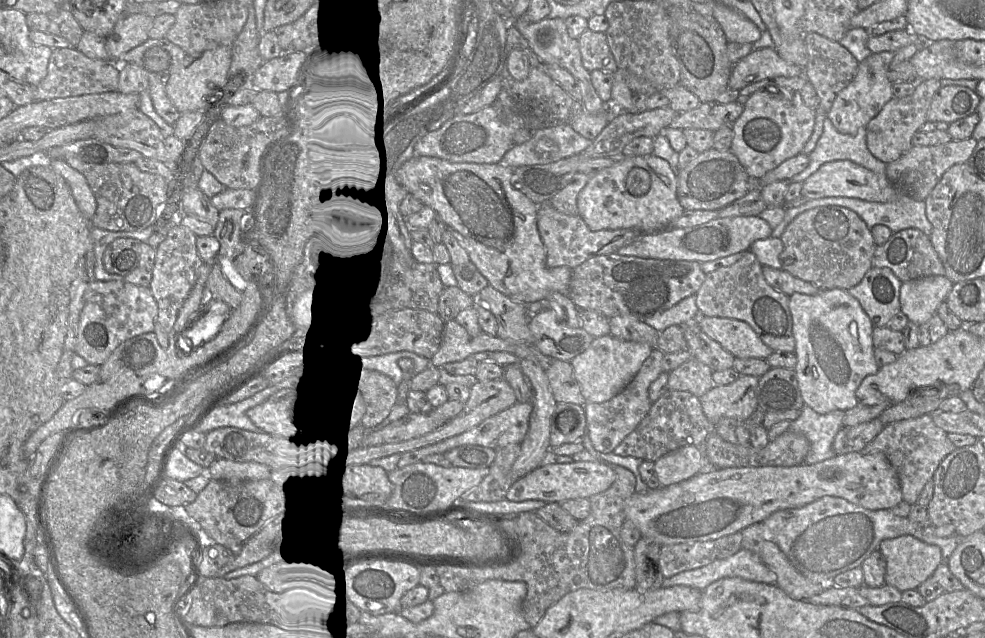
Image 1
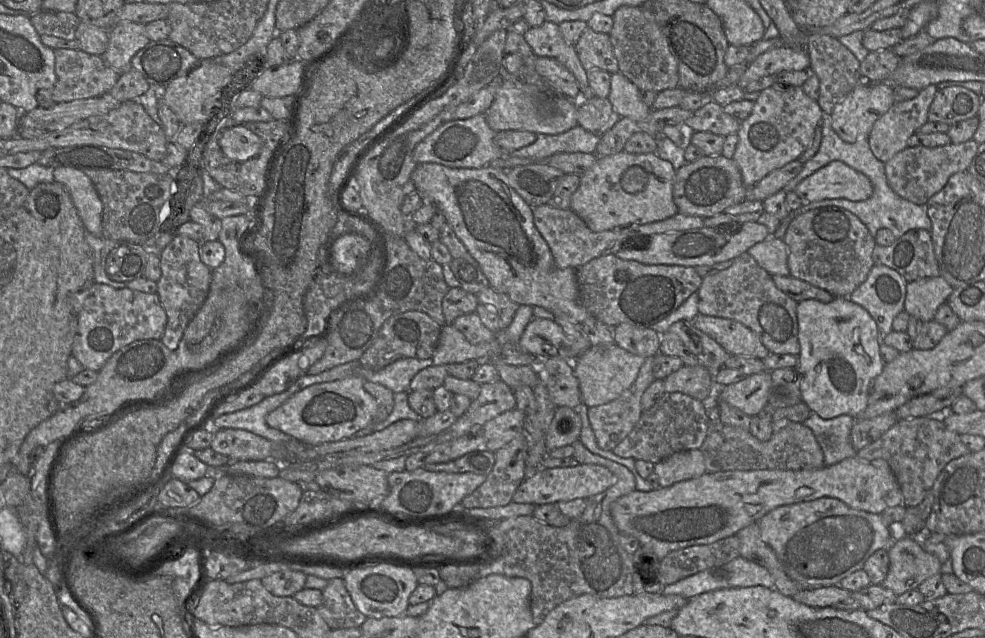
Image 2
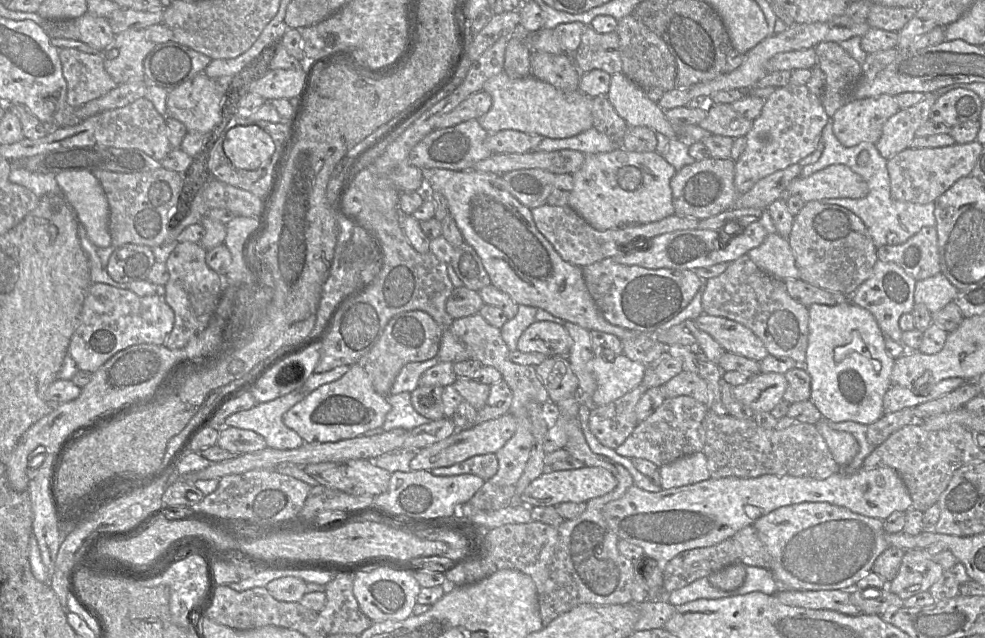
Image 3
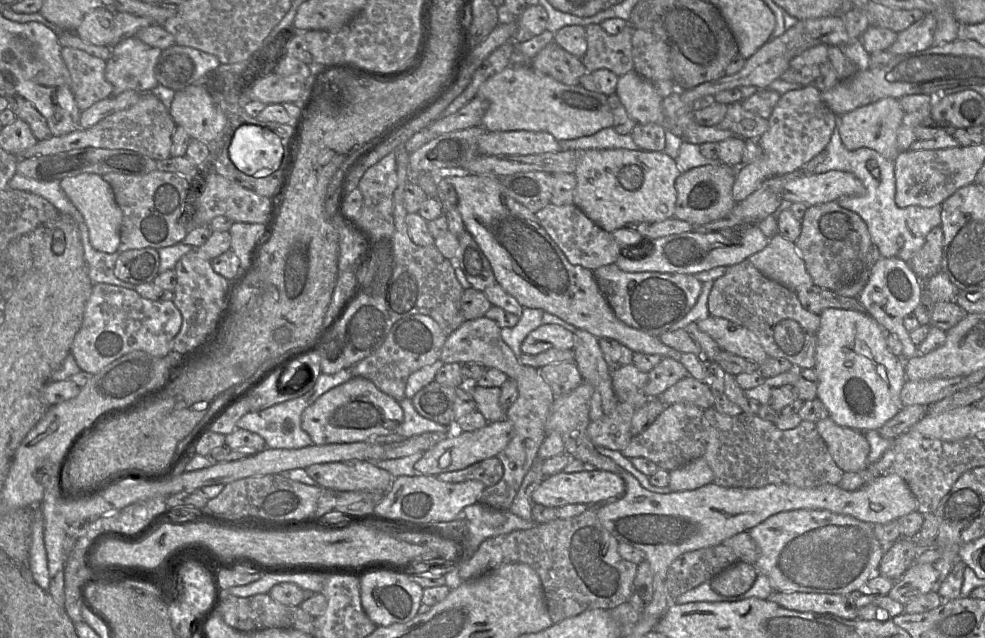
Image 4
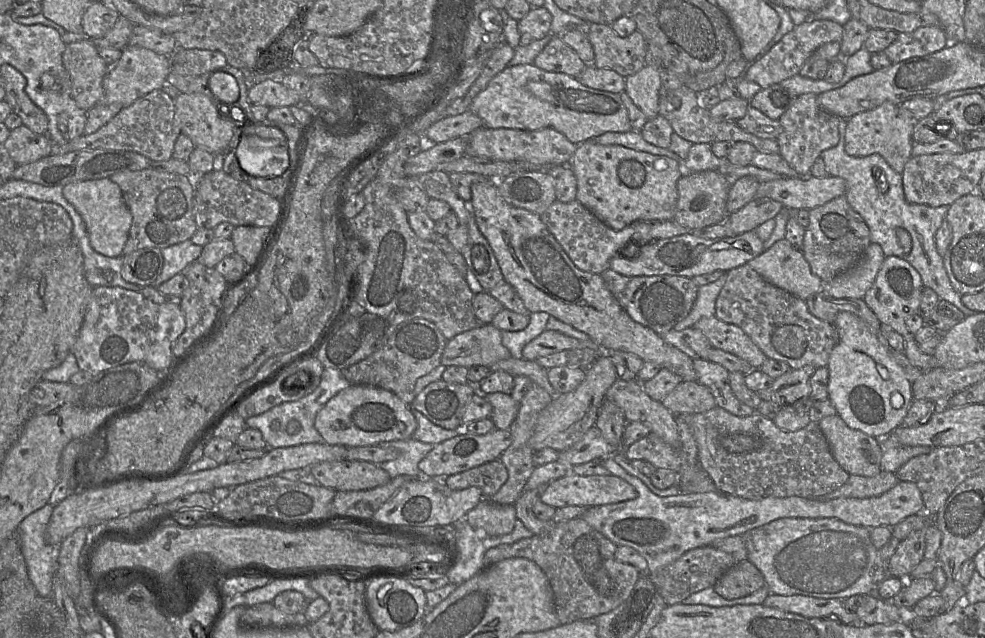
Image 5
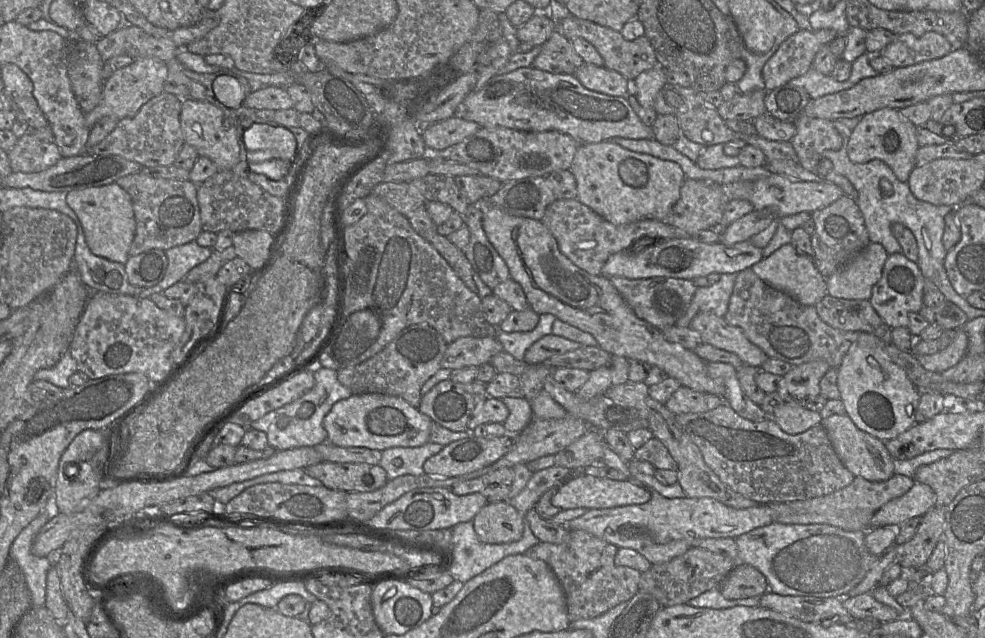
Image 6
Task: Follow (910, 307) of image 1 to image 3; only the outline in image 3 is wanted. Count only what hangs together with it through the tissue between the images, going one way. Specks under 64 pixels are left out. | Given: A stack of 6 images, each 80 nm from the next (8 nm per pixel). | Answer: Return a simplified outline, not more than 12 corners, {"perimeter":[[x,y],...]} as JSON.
{"perimeter":[[944,274],[916,282],[915,304],[931,314],[953,302],[958,289]]}

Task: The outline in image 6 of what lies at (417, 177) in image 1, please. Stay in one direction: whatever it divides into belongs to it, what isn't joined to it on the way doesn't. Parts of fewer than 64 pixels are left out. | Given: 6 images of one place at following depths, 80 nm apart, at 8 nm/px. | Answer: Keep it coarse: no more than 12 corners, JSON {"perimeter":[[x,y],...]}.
{"perimeter":[[476,204],[529,308],[612,356],[724,397],[692,350],[637,317],[540,220]]}

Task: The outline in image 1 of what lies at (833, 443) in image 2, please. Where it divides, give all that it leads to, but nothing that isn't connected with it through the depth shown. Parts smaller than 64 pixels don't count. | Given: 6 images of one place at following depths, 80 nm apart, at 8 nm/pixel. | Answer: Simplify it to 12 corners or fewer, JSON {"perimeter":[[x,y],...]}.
{"perimeter":[[807,405],[787,431],[803,434],[810,449],[804,463],[836,455],[842,410],[819,414]]}

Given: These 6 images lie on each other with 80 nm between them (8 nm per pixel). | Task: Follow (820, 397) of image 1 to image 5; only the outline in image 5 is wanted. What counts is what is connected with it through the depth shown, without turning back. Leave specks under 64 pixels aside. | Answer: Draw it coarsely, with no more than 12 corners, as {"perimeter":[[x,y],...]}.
{"perimeter":[[840,312],[828,399],[848,427],[901,426],[912,379],[884,340]]}

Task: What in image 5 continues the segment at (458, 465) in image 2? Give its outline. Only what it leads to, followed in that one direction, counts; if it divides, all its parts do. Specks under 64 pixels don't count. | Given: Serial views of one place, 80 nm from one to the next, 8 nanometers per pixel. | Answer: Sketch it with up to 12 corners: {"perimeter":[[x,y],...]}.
{"perimeter":[[493,460],[441,481],[452,490],[479,487],[490,498],[508,479]]}

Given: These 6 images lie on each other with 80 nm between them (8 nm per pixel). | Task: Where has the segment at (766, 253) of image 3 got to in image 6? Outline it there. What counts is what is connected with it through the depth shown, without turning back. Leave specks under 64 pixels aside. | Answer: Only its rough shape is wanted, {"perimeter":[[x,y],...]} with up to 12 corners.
{"perimeter":[[785,244],[751,269],[771,287],[815,306],[827,295],[813,260]]}

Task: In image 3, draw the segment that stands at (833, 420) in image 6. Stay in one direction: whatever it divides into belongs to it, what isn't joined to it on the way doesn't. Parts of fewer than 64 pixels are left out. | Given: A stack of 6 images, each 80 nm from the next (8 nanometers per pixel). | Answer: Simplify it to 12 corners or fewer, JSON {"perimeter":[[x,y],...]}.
{"perimeter":[[820,419],[816,429],[834,461],[846,466],[858,453],[852,434],[830,428]]}

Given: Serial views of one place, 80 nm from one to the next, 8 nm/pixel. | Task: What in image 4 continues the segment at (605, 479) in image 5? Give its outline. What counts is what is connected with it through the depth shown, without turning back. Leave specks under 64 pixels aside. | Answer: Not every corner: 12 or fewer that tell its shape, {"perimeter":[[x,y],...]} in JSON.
{"perimeter":[[596,469],[547,476],[533,503],[601,506],[623,496],[625,481]]}

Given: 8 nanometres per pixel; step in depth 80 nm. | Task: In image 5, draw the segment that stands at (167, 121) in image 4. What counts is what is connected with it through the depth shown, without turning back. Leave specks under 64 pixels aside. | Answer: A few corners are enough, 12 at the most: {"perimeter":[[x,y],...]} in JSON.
{"perimeter":[[154,90],[96,132],[51,155],[82,150],[172,158],[180,133],[175,99]]}

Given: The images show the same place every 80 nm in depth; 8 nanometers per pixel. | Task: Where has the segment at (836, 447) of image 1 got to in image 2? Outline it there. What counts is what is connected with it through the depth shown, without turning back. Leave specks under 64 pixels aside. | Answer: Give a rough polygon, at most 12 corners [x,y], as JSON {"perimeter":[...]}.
{"perimeter":[[895,411],[856,419],[850,433],[858,452],[898,420]]}

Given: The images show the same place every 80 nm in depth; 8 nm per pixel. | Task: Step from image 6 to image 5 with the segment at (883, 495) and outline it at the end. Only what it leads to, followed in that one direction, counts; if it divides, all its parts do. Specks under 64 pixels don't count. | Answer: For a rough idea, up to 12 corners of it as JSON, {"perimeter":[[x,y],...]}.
{"perimeter":[[881,471],[873,477],[850,475],[820,500],[870,498],[893,488],[899,478]]}

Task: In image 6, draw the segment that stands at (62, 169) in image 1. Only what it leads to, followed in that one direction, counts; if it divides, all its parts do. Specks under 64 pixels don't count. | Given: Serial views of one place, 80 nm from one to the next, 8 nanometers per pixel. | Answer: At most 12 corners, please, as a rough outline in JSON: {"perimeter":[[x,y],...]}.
{"perimeter":[[117,183],[70,191],[66,201],[91,252],[125,264],[136,231]]}

